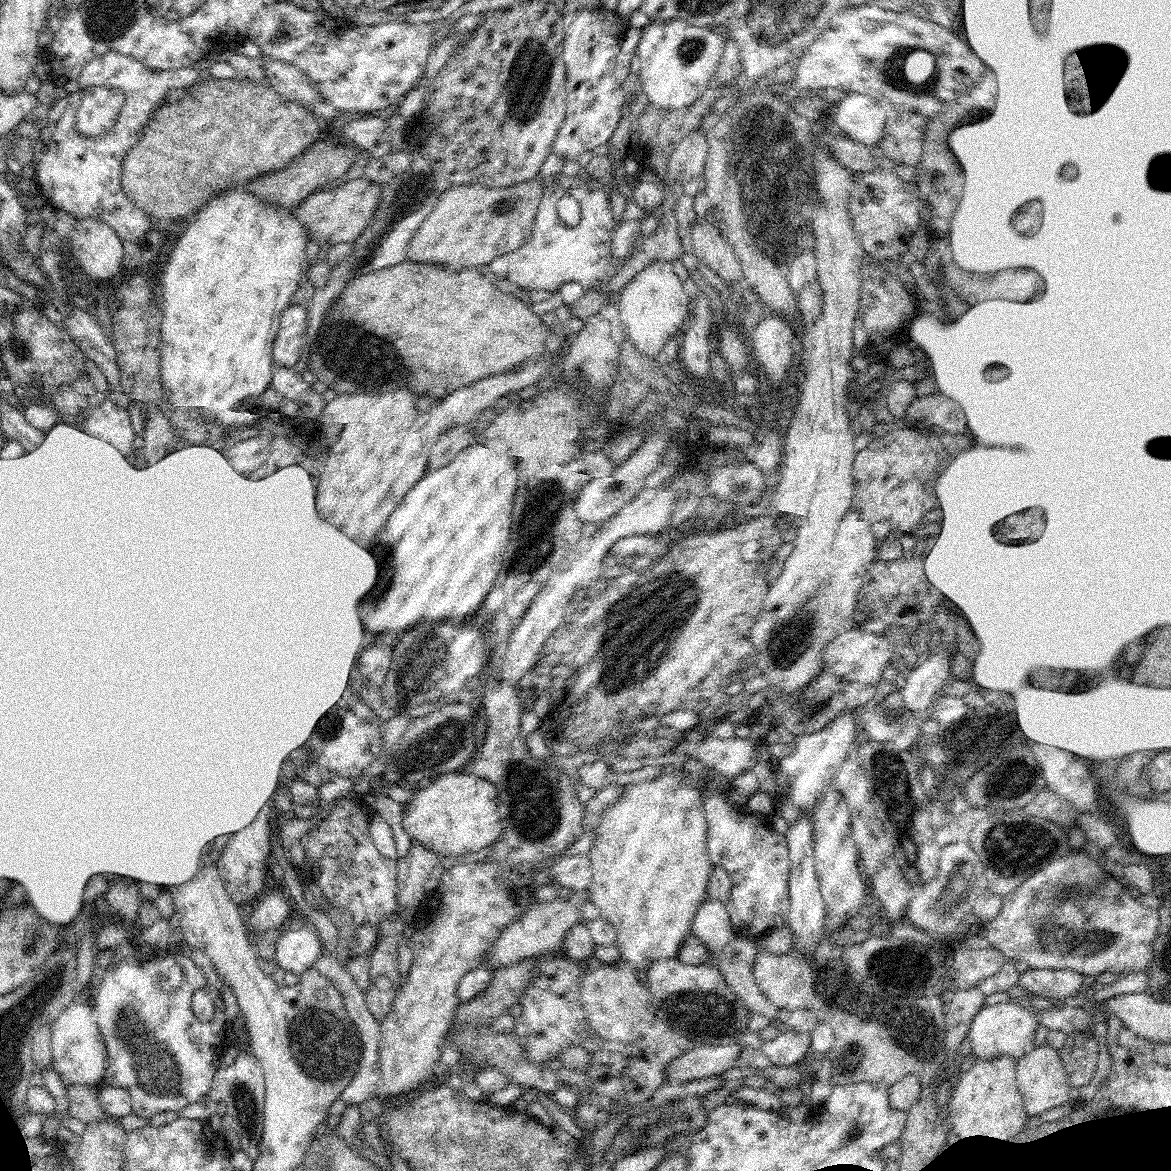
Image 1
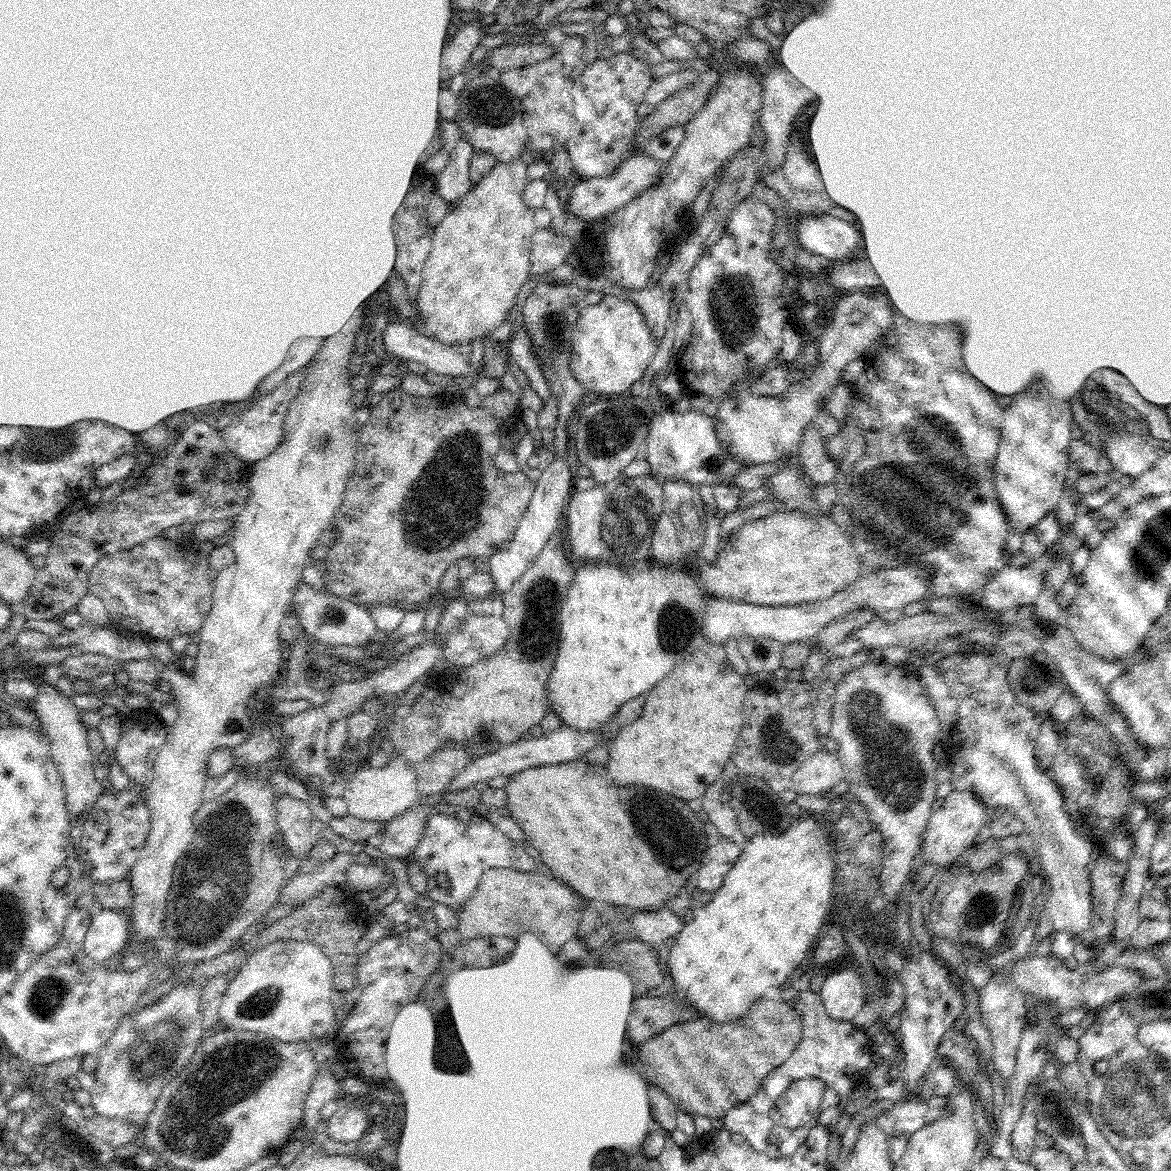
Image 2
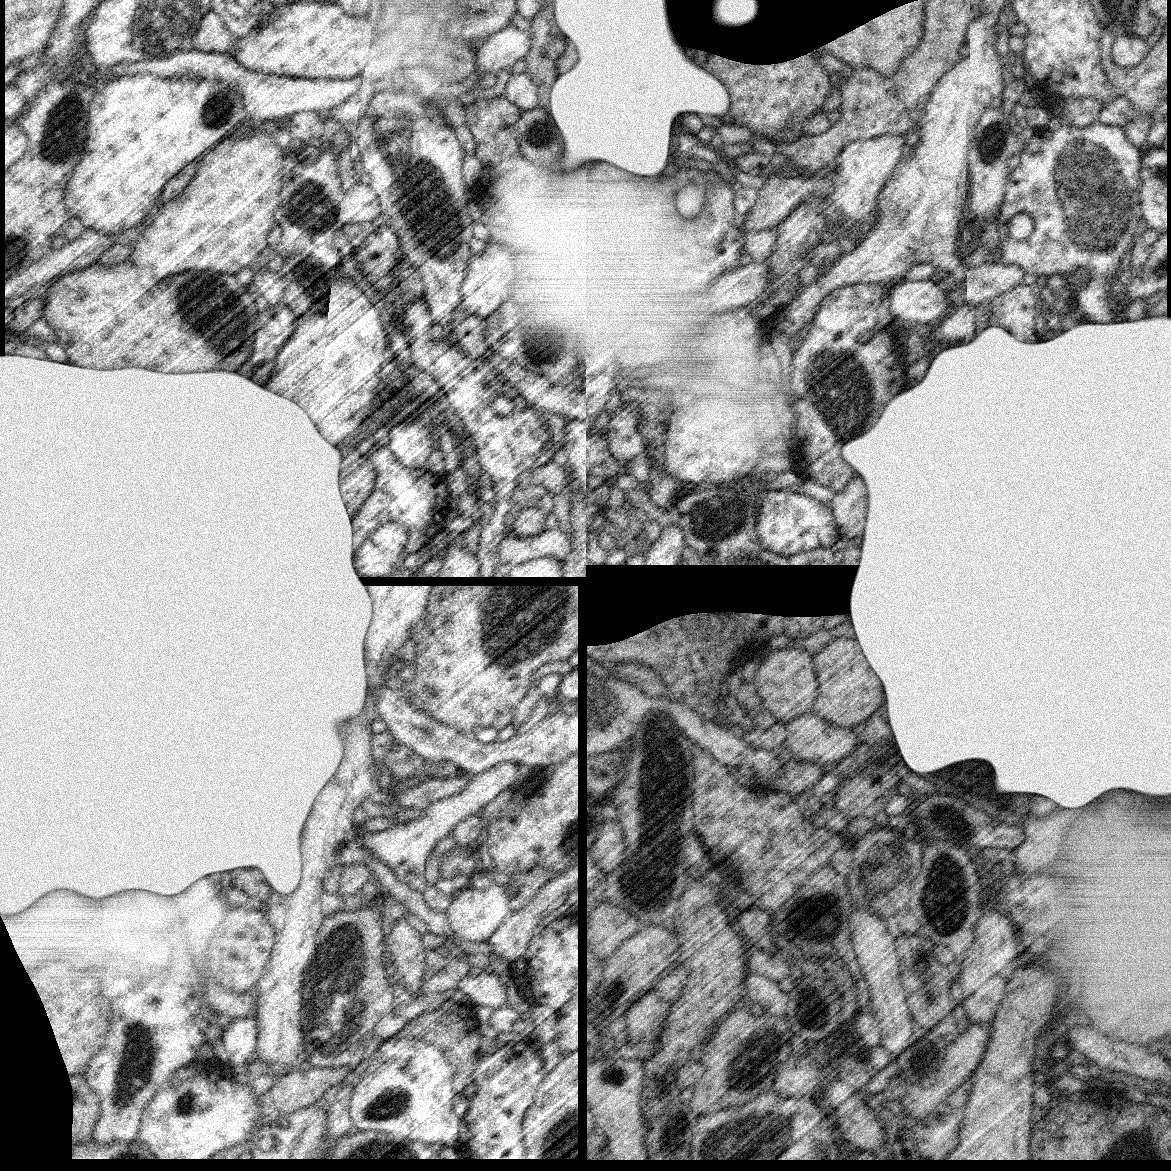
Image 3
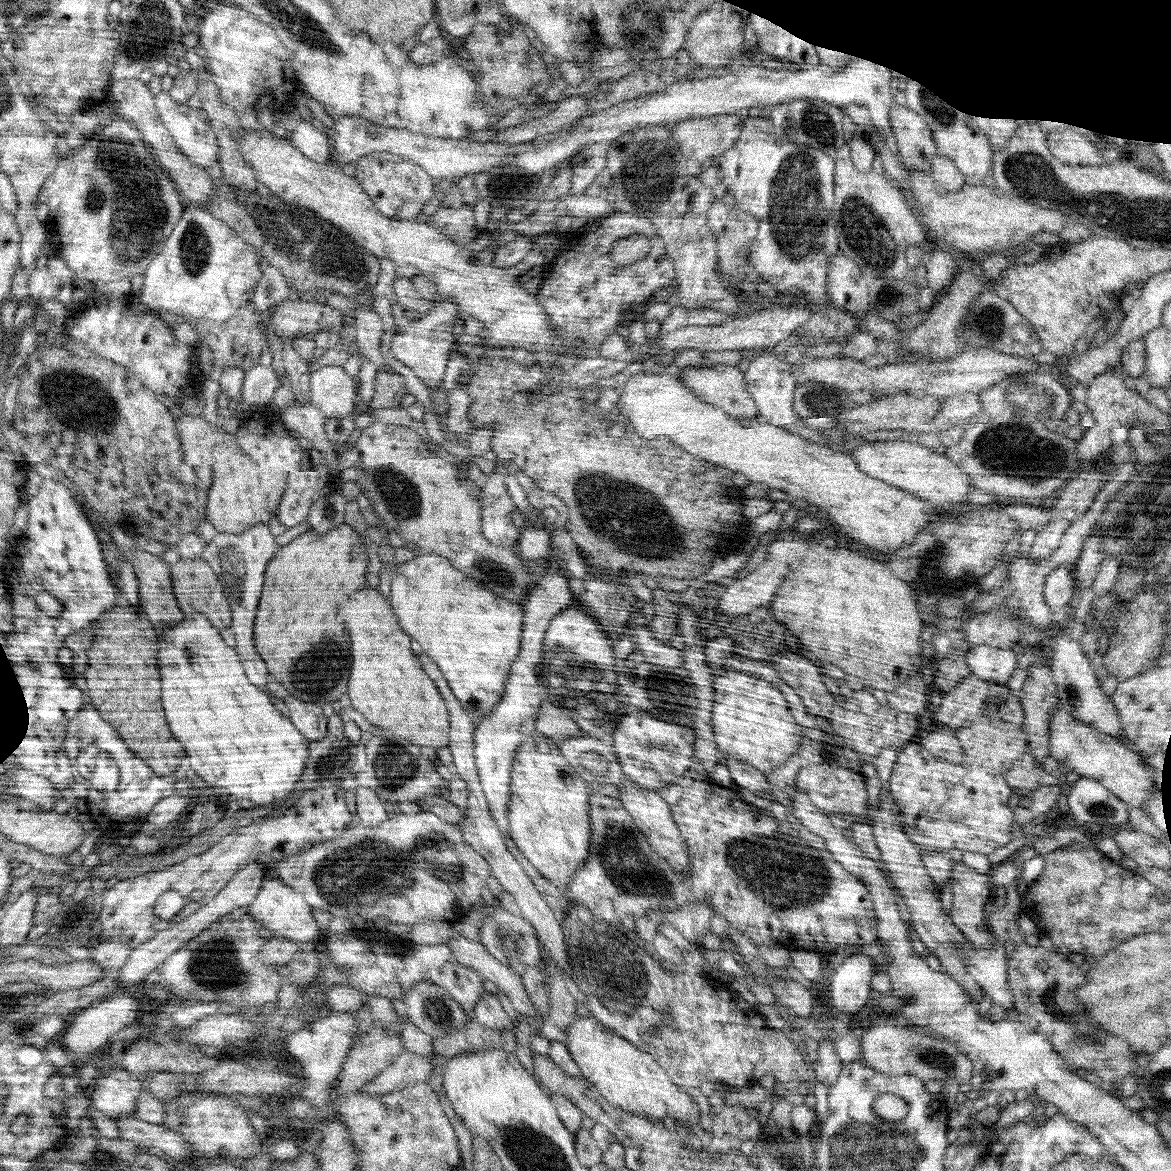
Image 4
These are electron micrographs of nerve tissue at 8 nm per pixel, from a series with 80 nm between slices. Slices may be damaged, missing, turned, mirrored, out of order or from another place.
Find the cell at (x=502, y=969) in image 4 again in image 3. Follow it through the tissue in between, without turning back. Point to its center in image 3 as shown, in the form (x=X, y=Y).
(x=502, y=49)

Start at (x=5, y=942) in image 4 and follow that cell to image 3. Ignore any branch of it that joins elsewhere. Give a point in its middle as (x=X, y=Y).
(x=514, y=551)

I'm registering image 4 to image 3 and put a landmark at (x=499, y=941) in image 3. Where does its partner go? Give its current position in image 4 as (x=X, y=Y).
(x=304, y=404)

